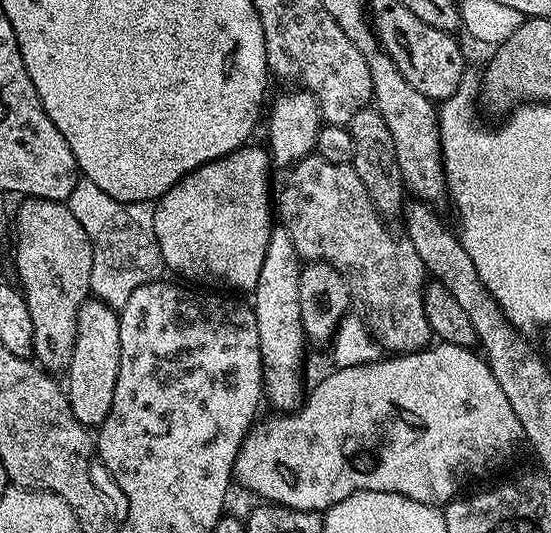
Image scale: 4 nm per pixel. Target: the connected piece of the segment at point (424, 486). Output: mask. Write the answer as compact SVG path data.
M444 343L438 344L436 346L437 353L433 353L428 357L428 352L421 351L416 353L403 353L400 355L389 355L389 357L384 361L384 359L378 359L375 361L369 361L365 365L352 365L351 367L337 367L332 371L334 373L329 373L317 386L310 388L308 390L307 396L301 402L301 408L296 411L285 411L280 415L269 415L266 421L258 420L256 424L252 426L249 430L249 434L243 439L243 443L239 447L237 452L237 458L235 459L235 467L233 468L233 480L239 486L242 485L249 493L254 493L255 496L261 497L262 502L272 503L275 505L286 505L289 509L298 509L299 511L307 511L308 513L316 513L318 511L324 511L330 509L335 503L339 503L343 499L347 499L351 495L356 493L362 493L363 491L379 491L380 493L398 493L403 495L407 499L415 499L419 503L424 505L435 505L438 507L444 507L453 500L454 497L458 496L462 492L461 489L465 484L468 483L472 477L485 477L488 475L492 469L497 469L513 452L517 449L517 444L522 444L523 434L521 432L521 424L519 423L519 418L515 416L515 410L512 409L511 403L507 403L507 395L503 395L503 387L499 387L499 383L495 379L495 375L489 369L489 362L485 360L484 356L478 355L476 357L476 352L473 349L458 349L450 347Z

